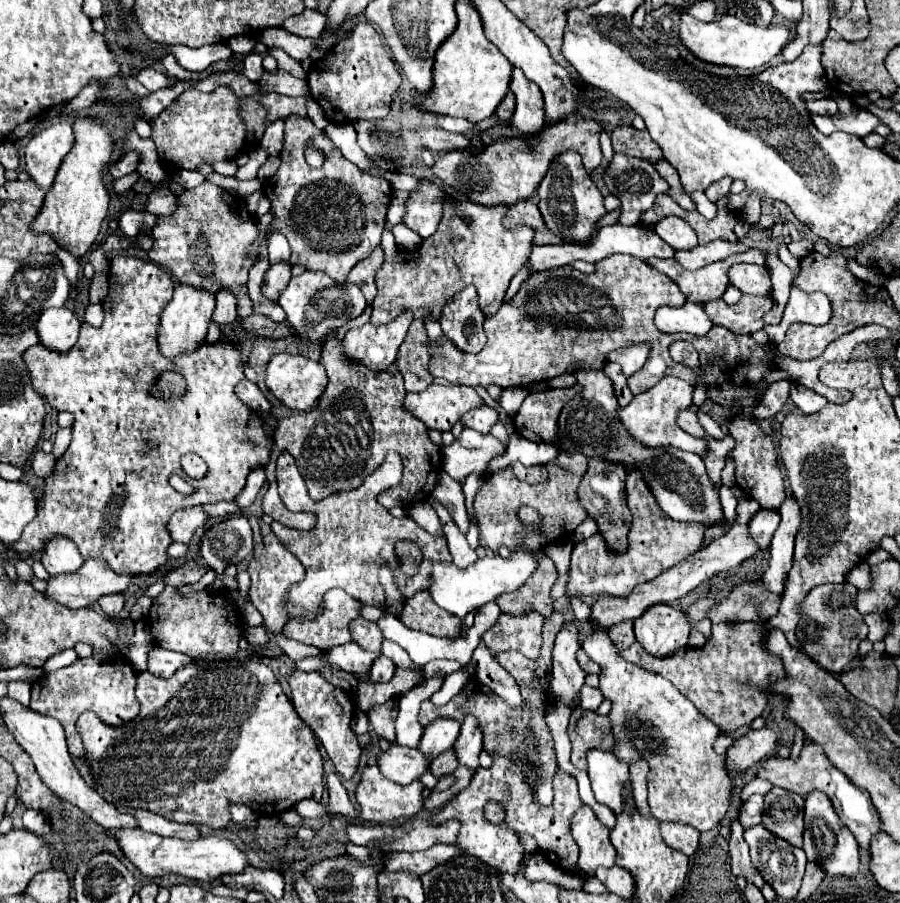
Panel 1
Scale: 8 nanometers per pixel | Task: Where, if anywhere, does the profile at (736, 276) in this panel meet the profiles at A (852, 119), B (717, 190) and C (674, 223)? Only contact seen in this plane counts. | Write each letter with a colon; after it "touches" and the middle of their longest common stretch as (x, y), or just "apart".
A: apart
B: apart
C: apart

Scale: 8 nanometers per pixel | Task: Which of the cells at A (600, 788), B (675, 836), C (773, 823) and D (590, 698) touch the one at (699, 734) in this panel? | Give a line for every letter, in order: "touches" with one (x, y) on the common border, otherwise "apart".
A: touches (620, 758)
B: touches (682, 823)
C: apart
D: touches (601, 692)

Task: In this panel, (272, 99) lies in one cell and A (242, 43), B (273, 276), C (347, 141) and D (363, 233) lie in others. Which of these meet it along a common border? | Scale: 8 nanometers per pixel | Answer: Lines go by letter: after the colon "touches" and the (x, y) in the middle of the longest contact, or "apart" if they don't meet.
A: apart
B: apart
C: apart
D: touches (295, 114)

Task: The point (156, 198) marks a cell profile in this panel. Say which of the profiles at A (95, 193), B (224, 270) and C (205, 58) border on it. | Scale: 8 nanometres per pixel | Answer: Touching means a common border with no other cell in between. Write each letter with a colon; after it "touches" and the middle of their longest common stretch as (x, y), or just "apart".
A: apart
B: touches (172, 212)
C: apart

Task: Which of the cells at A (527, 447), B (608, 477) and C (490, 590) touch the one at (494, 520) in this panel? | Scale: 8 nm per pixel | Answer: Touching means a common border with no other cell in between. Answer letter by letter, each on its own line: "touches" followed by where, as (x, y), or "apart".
A: touches (497, 471)
B: touches (578, 488)
C: touches (524, 547)

